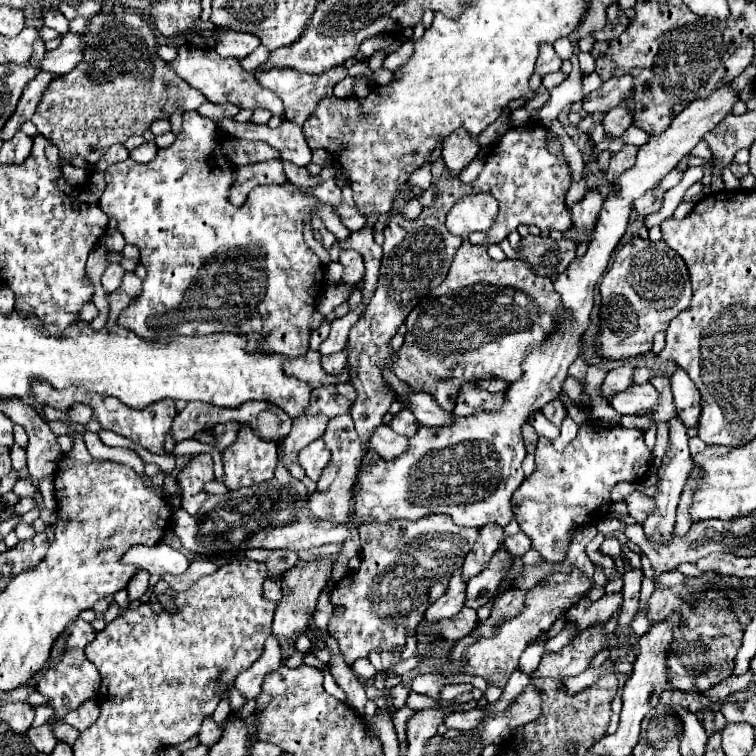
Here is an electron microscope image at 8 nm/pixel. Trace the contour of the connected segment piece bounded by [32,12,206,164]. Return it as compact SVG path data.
M94 14L86 22L84 40L88 40L84 60L80 60L72 72L56 76L48 84L32 116L38 132L58 146L66 162L72 156L84 156L88 164L96 164L112 144L124 144L130 136L144 134L154 120L172 116L176 108L182 112L198 110L198 106L206 102L204 94L190 88L180 76L176 76L176 72L172 72L172 68L168 68L168 62L158 58L158 38L144 14Z

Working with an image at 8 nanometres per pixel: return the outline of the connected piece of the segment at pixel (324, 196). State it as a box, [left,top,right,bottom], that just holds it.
[300,178,340,204]

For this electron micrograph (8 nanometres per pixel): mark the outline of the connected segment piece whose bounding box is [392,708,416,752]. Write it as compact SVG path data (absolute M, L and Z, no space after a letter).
M400 708L394 712L392 720L394 720L394 730L396 730L396 736L398 736L398 742L400 742L400 752L408 746L406 742L406 728L408 728L408 720L414 716L416 712L412 708Z

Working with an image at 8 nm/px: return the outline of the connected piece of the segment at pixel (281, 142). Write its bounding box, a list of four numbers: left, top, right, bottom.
[218,118,312,166]

